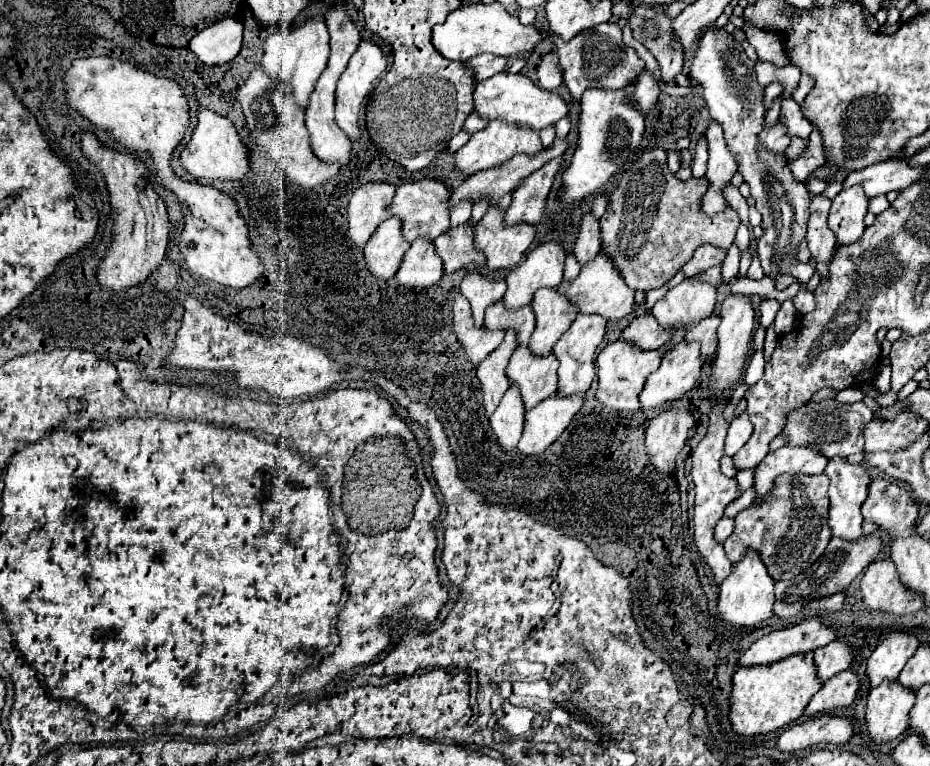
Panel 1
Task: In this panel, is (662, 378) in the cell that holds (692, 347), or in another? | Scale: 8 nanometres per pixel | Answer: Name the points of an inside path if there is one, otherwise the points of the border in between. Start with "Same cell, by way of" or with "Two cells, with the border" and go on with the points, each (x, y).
Same cell, by way of (675, 362)

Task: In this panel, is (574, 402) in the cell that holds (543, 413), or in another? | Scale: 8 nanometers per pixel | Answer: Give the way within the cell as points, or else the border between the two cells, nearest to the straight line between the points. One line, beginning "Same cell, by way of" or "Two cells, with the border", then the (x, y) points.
Same cell, by way of (560, 406)

